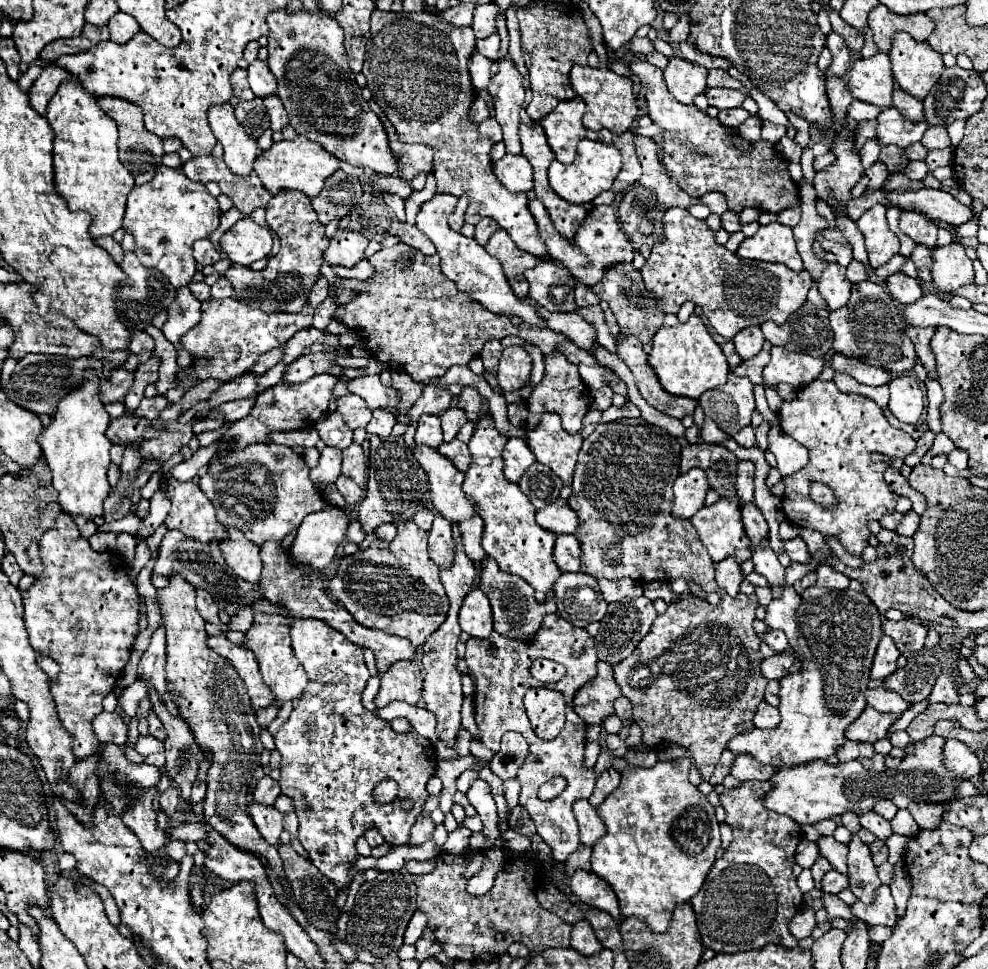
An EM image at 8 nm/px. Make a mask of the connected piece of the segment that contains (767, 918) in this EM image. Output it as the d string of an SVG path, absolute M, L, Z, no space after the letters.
M740 781L738 787L724 789L720 795L734 839L724 857L710 869L702 889L690 899L702 945L714 953L760 951L768 943L780 943L786 949L798 947L788 923L802 909L802 891L792 873L794 851L802 831L790 817L762 807L762 791L766 787L770 787L770 781Z

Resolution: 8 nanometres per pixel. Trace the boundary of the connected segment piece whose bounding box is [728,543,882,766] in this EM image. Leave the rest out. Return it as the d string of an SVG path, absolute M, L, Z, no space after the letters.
M752 543L752 561L756 565L756 573L764 575L770 585L782 585L784 595L782 599L774 599L766 609L766 623L770 629L782 629L788 637L790 647L800 653L800 669L796 673L786 675L780 685L780 715L782 721L776 729L750 729L742 735L736 735L728 741L728 749L738 755L738 753L750 753L754 755L760 763L772 765L772 763L786 763L788 766L801 765L816 759L827 760L830 755L836 753L836 747L840 747L846 737L844 731L858 715L866 709L866 689L870 681L870 665L874 659L874 651L878 647L878 641L882 637L882 621L880 613L874 607L874 603L858 591L834 591L834 589L820 589L820 587L810 587L804 591L804 597L798 595L792 587L784 585L784 567L778 561L778 555L774 549L762 547Z

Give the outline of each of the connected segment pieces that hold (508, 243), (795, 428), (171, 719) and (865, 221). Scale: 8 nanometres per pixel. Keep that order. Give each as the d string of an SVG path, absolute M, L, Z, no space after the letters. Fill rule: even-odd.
M498 229L486 243L486 251L496 257L502 263L504 275L514 291L514 295L518 299L528 297L528 287L526 287L526 279L524 279L524 271L534 267L536 257L518 249L516 243L510 239L510 235L504 229Z
M820 379L802 387L792 401L782 403L780 427L810 451L810 461L802 471L782 477L786 485L782 497L786 519L806 529L820 531L824 537L836 537L848 553L860 557L872 535L868 523L872 519L880 521L886 513L894 513L898 501L898 495L884 481L884 471L890 465L886 461L874 463L870 453L880 451L888 457L904 457L914 451L916 441L906 431L892 427L870 397L846 395L834 381ZM812 481L830 483L838 495L838 507L824 509L814 505L808 495Z
M154 687L148 691L148 697L152 701L154 713L164 723L166 733L168 733L168 737L164 739L164 747L166 747L164 771L174 781L174 785L180 789L182 797L190 801L190 789L196 781L196 773L204 759L204 753L198 747L194 733L190 725L186 723L186 719L180 715L172 715L166 709L164 699L158 695Z
M882 203L870 207L856 221L856 225L866 239L866 249L868 249L868 259L870 259L872 269L882 267L884 263L888 263L900 251L900 241L888 229L886 207Z

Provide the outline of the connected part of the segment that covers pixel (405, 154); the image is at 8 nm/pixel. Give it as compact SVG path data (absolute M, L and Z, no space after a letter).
M380 119L386 133L390 147L394 151L394 157L398 161L398 177L404 181L410 181L412 177L420 173L430 173L432 171L432 151L426 145L400 145L396 131L388 119Z

